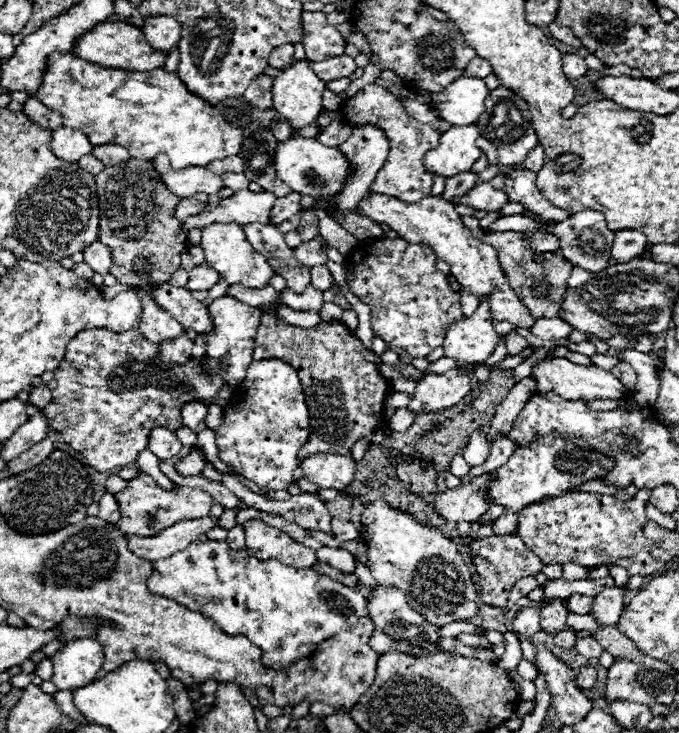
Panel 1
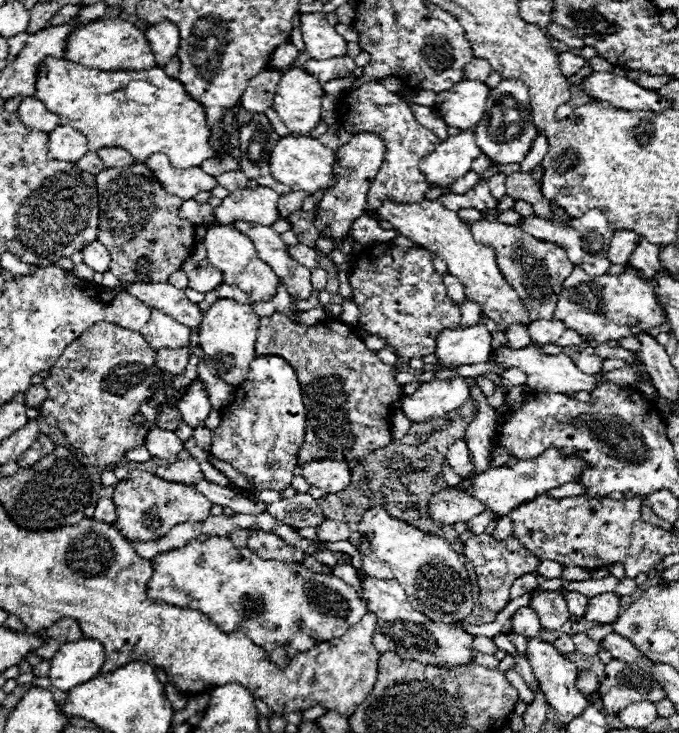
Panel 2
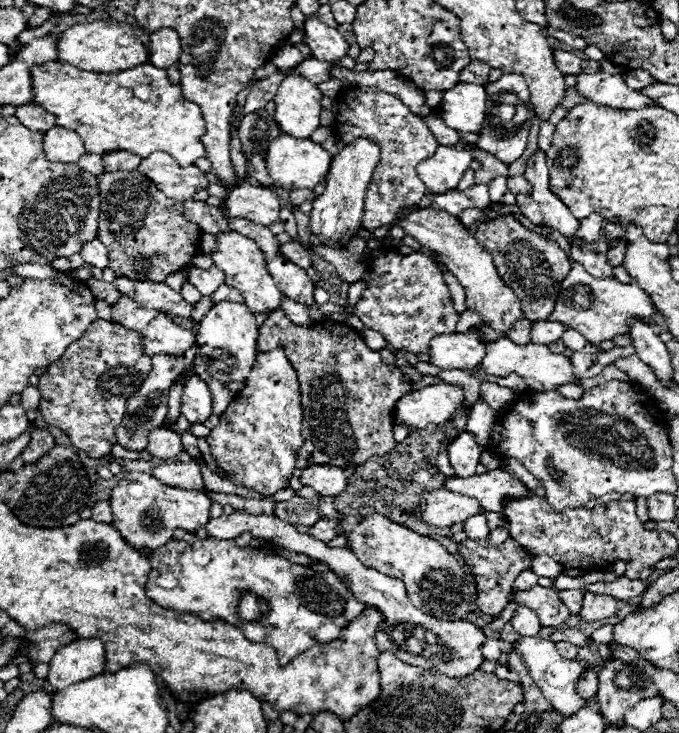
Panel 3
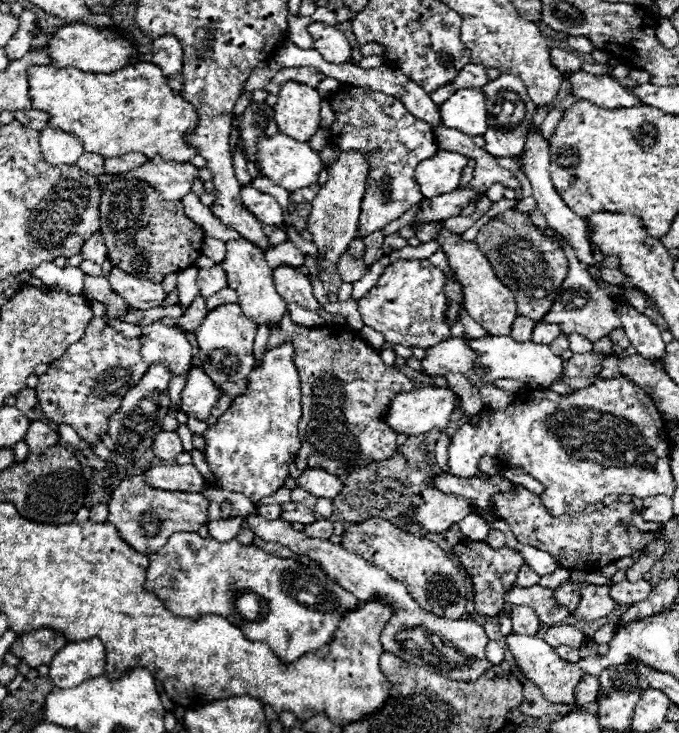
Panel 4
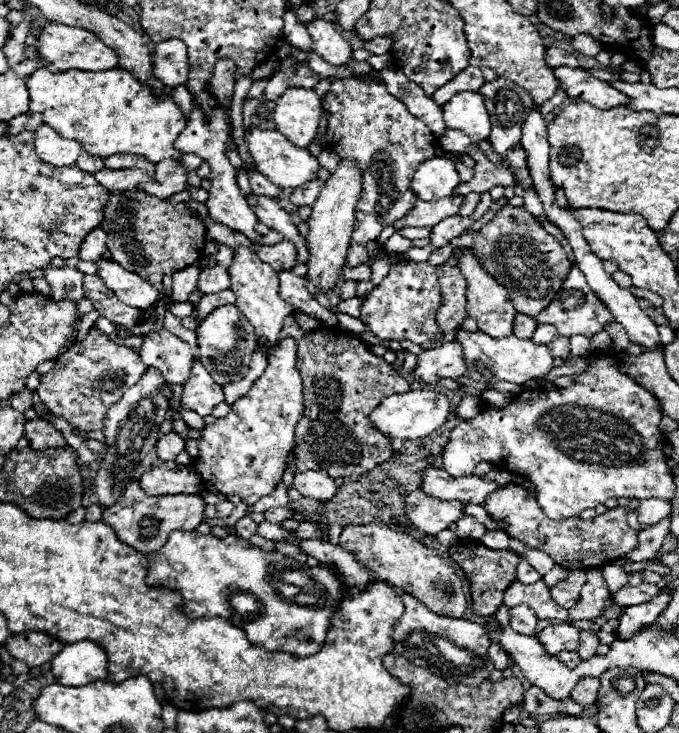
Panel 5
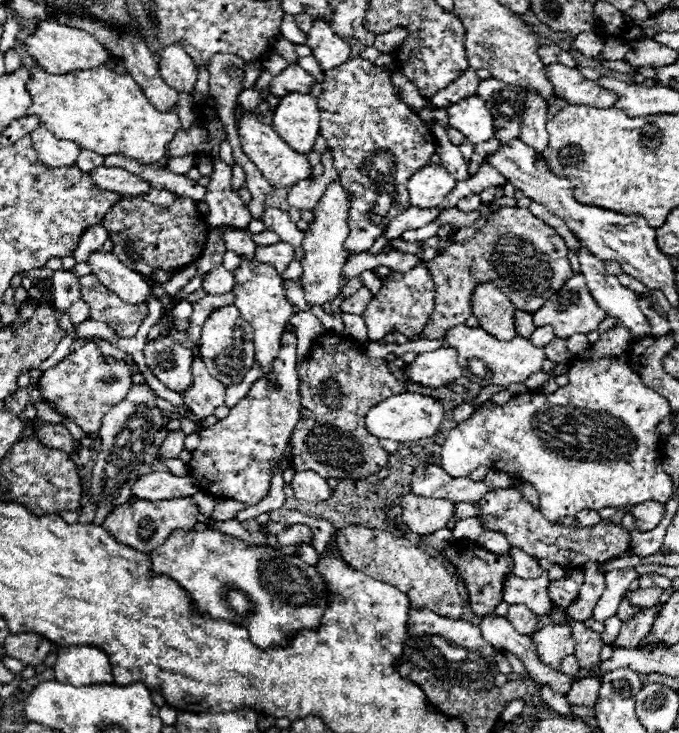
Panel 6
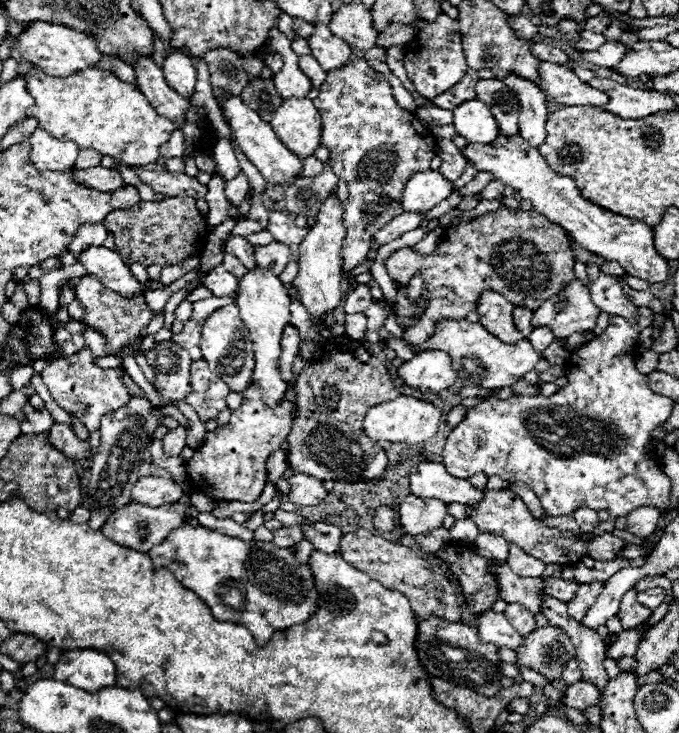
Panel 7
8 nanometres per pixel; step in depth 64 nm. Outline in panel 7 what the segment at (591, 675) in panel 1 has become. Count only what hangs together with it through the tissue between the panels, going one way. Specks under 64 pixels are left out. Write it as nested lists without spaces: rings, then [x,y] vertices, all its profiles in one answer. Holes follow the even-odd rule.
[[[580,680],[580,682],[572,684],[572,686],[568,686],[568,690],[564,692],[562,702],[564,702],[566,706],[570,706],[570,708],[582,712],[582,710],[586,710],[586,708],[590,708],[590,706],[598,706],[600,694],[598,694],[598,688],[596,688],[594,684]]]

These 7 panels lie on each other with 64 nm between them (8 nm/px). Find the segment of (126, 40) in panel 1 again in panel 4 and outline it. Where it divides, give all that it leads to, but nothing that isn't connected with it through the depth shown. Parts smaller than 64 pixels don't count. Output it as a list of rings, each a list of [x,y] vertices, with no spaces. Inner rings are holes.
[[[74,24],[74,26],[62,26],[58,28],[52,38],[48,40],[48,56],[50,66],[54,68],[68,68],[74,66],[84,72],[114,72],[128,64],[128,56],[134,52],[134,48],[126,42],[114,40],[110,34],[86,26],[86,24]]]

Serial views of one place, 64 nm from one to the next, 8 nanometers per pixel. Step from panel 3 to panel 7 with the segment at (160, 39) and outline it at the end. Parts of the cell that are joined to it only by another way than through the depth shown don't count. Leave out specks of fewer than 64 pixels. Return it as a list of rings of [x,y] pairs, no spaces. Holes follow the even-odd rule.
[[[170,52],[162,64],[162,72],[170,88],[174,88],[182,98],[190,100],[196,84],[196,68],[190,58],[180,52]]]

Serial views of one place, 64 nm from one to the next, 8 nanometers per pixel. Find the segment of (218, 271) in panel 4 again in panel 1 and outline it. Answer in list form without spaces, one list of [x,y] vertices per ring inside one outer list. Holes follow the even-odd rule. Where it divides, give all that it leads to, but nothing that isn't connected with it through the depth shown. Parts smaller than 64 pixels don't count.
[[[202,264],[190,270],[190,280],[186,284],[186,288],[190,290],[210,290],[216,282],[220,280],[220,274],[214,272],[214,268]]]

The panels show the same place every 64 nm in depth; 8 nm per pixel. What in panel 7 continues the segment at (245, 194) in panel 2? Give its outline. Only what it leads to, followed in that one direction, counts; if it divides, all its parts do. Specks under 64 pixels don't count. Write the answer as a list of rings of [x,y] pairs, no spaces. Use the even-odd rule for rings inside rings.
[[[270,212],[268,232],[274,236],[276,242],[286,244],[292,250],[292,260],[298,260],[298,246],[308,234],[308,228],[298,228],[284,212]]]

